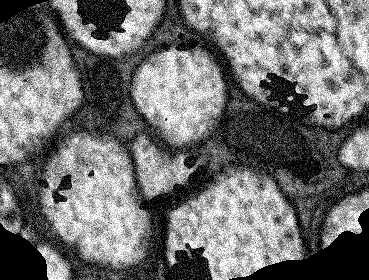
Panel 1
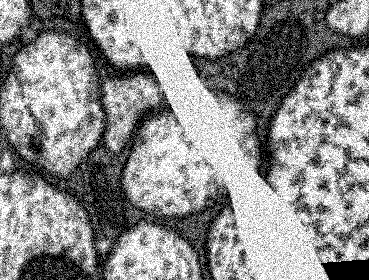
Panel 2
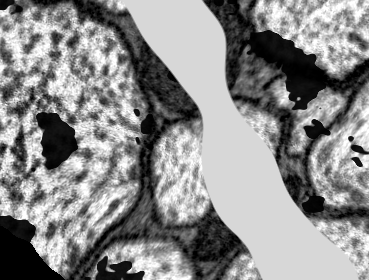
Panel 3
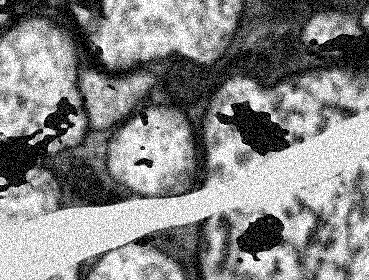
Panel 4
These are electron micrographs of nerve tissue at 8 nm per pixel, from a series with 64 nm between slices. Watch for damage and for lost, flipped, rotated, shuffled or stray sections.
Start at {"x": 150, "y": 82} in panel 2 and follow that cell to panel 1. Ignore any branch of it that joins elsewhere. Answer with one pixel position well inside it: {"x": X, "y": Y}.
{"x": 159, "y": 174}

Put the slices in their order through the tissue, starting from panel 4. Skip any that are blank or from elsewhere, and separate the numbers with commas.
4, 1, 3, 2

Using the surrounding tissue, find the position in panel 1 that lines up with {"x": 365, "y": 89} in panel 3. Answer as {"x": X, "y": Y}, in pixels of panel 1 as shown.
{"x": 144, "y": 223}

